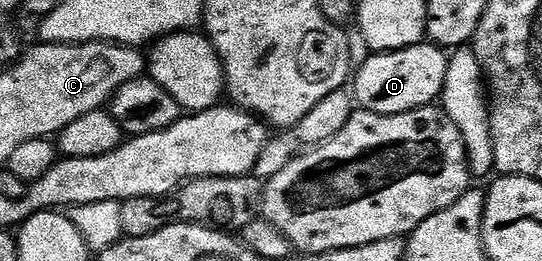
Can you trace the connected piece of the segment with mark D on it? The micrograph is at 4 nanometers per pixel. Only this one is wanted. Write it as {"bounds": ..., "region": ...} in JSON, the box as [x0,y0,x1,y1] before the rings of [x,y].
{"bounds":[351,41,450,115],"region":[[[428,41],[402,51],[373,53],[369,60],[356,70],[351,81],[351,87],[353,83],[353,95],[357,98],[356,106],[360,110],[379,113],[380,115],[398,115],[399,113],[414,111],[420,107],[434,106],[440,100],[441,90],[447,81],[449,60],[450,56],[442,48]]]}

